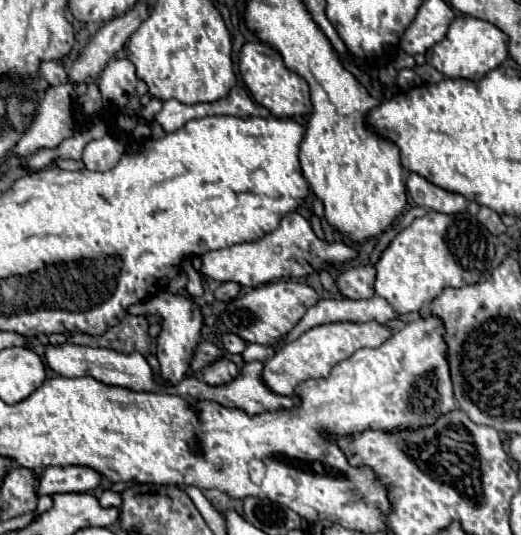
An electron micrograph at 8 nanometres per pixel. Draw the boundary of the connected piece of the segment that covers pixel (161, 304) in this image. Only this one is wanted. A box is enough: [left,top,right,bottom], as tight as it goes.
[127,292,203,384]

